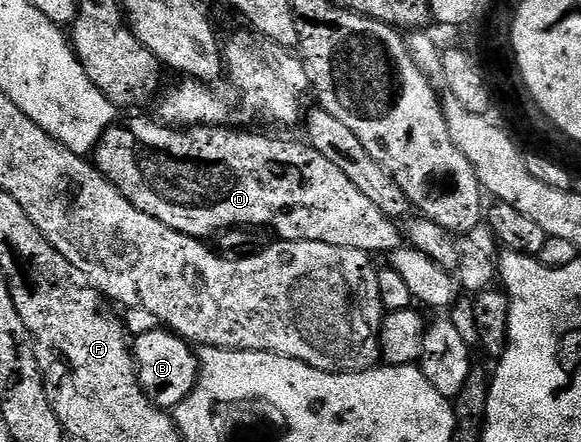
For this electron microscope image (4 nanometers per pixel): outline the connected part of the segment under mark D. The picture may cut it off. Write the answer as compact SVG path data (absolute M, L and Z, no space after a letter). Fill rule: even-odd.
M151 117L151 119L126 119L124 121L122 119L107 128L100 137L98 146L92 152L92 162L108 182L116 185L116 189L120 189L120 193L124 197L128 197L128 201L132 201L132 205L136 209L156 217L164 225L189 235L191 239L206 241L211 238L209 235L216 234L215 236L217 236L219 233L225 233L231 229L271 227L278 234L275 236L279 240L288 243L292 241L320 241L324 245L360 249L367 253L375 253L374 251L389 253L403 246L404 235L400 230L399 224L395 220L388 218L380 209L376 209L376 205L372 205L372 201L368 201L368 197L364 197L364 193L360 193L360 189L356 189L356 185L352 185L352 181L348 181L348 177L344 177L344 173L340 173L340 169L336 169L336 165L332 165L332 161L326 160L325 157L320 157L320 153L316 153L314 147L307 145L305 142L302 142L303 144L285 143L282 139L269 139L266 135L253 135L250 131L229 131L230 129L226 125L216 127L171 127L154 117Z

